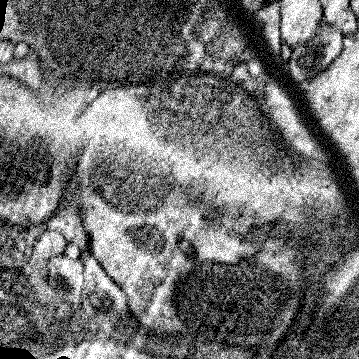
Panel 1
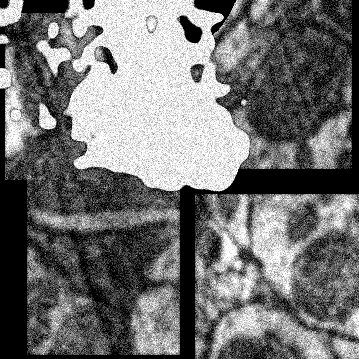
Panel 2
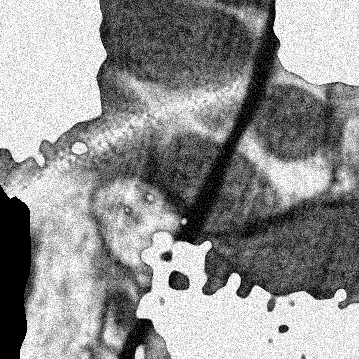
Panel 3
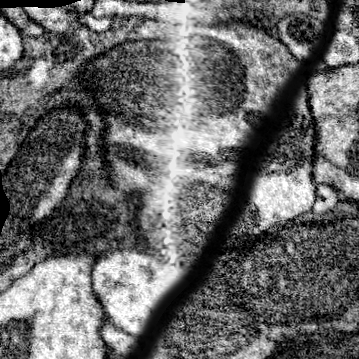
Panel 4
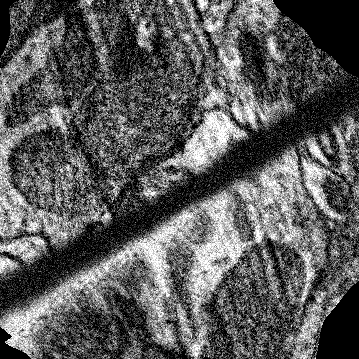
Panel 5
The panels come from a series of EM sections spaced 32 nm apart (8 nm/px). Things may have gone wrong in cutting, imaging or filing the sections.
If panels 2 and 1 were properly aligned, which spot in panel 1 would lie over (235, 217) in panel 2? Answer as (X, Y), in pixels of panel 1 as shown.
(101, 290)

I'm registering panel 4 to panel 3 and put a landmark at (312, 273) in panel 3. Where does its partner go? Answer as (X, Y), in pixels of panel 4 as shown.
(310, 297)

